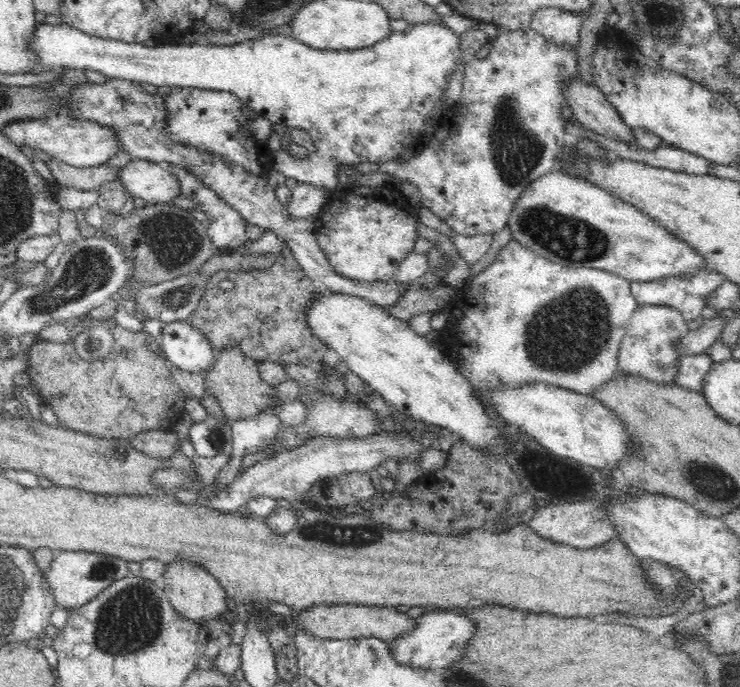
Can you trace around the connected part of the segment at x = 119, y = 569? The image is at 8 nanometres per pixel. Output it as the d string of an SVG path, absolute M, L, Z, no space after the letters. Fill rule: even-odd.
M61 551L53 558L50 569L45 572L46 581L52 589L56 606L70 610L95 599L109 584L126 578L129 574L129 564L126 560L96 552Z

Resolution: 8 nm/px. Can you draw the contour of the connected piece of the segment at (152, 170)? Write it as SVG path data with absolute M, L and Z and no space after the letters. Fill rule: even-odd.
M137 157L119 170L117 182L123 184L134 199L142 198L152 204L171 204L173 198L181 195L179 180L169 170Z

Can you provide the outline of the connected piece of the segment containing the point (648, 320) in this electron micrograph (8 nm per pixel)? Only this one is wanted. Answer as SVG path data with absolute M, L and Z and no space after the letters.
M638 305L630 317L627 331L621 342L619 350L618 368L626 375L638 375L644 379L658 383L675 384L677 373L677 362L684 354L679 354L675 349L675 344L689 331L684 317L675 308L660 305Z

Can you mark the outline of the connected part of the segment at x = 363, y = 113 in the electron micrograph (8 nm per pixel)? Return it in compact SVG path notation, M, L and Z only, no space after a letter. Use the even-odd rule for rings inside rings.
M38 23L30 47L38 55L37 64L42 71L53 68L78 68L92 70L107 78L120 78L156 87L202 88L208 91L232 92L244 104L264 116L271 123L285 124L290 129L309 132L315 145L314 152L305 159L295 159L283 149L273 151L271 168L282 172L286 178L326 187L338 187L338 164L356 166L366 162L384 162L405 157L416 142L426 120L447 90L458 60L461 59L460 37L443 24L428 23L409 25L406 31L392 31L390 36L374 46L356 51L328 51L309 48L292 37L273 32L257 40L246 40L234 46L216 43L188 45L159 45L147 48L144 44L124 43L120 40L100 39L89 36L67 25L52 26Z

